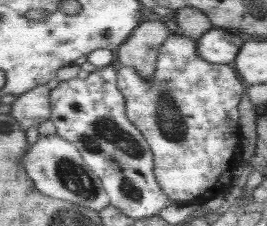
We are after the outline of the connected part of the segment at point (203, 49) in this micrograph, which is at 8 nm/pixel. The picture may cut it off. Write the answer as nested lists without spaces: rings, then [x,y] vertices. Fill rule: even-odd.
[[[212,29],[196,40],[197,53],[206,61],[218,64],[232,63],[244,45],[238,35],[232,35],[224,29]]]

